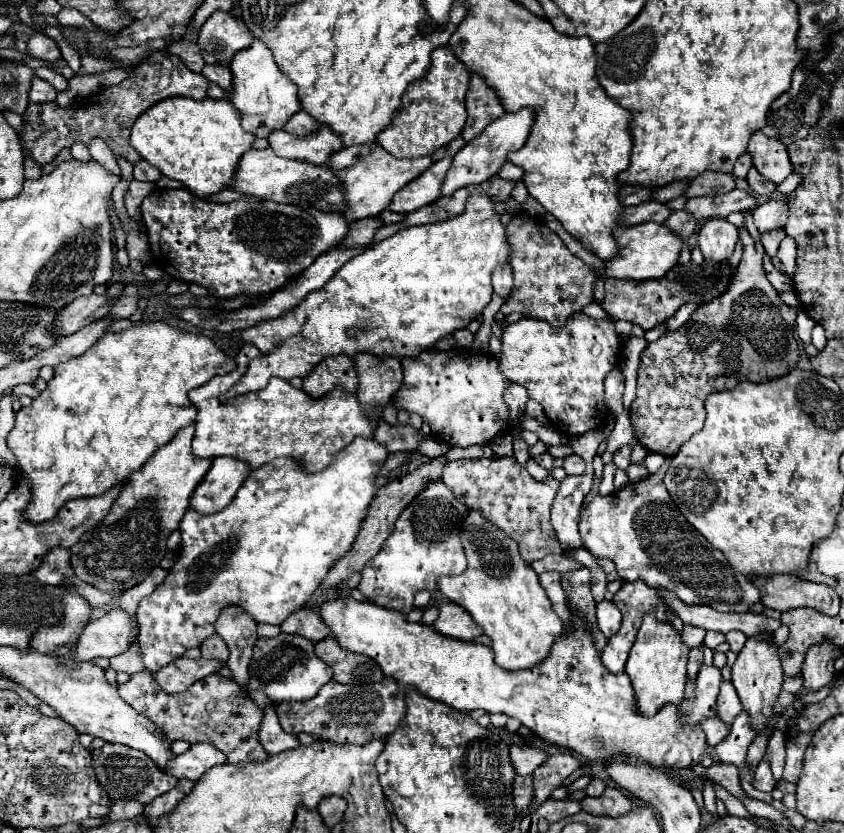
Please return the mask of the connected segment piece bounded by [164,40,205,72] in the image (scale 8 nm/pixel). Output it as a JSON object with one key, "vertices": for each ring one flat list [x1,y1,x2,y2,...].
{"vertices":[[179,40,179,42,173,42,171,46,167,46,164,51,179,56,191,72,201,72,203,66,205,66,205,62,201,58,201,52,199,52,199,48,197,48,195,42]]}

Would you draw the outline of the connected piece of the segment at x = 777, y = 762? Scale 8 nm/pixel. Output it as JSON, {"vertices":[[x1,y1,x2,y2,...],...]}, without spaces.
{"vertices":[[779,728,773,732,773,738,769,738,769,746,767,746,765,756,773,766,775,782,779,782,781,774,783,774,783,764,785,764,785,742,783,742,783,732]]}

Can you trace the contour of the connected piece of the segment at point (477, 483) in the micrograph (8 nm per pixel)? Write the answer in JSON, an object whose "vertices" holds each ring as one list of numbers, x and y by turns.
{"vertices":[[513,456,507,458,477,458,455,460,443,470,443,482,471,508,477,510,495,528,505,532,519,544,519,552,527,564,551,552,563,552,555,530,549,522,549,508,557,494,559,482,551,476,547,482,537,482,523,470]]}

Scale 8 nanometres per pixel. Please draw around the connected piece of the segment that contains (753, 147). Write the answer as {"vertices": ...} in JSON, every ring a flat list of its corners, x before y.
{"vertices":[[761,130,751,136,747,152,751,154,753,166,759,174,773,184,781,184,793,172,785,146,773,138,767,138]]}

